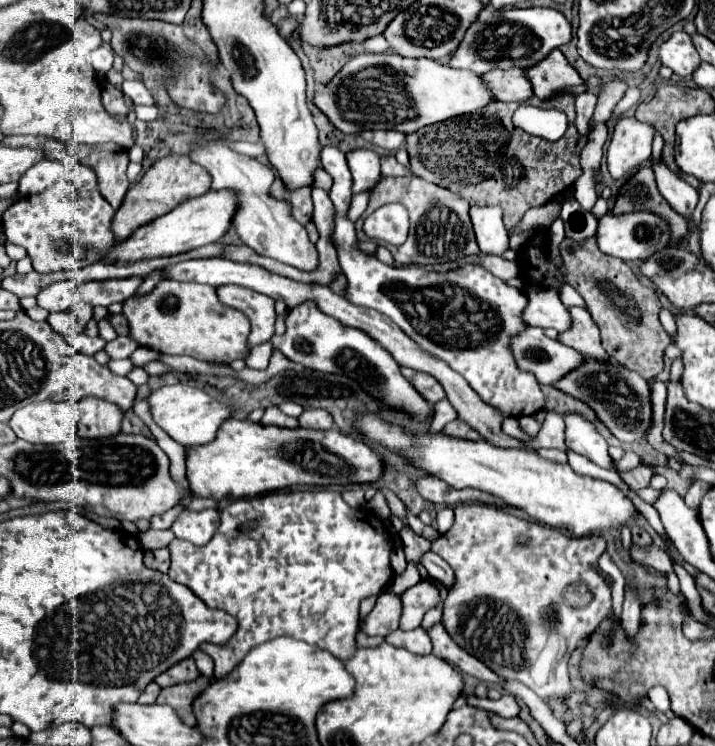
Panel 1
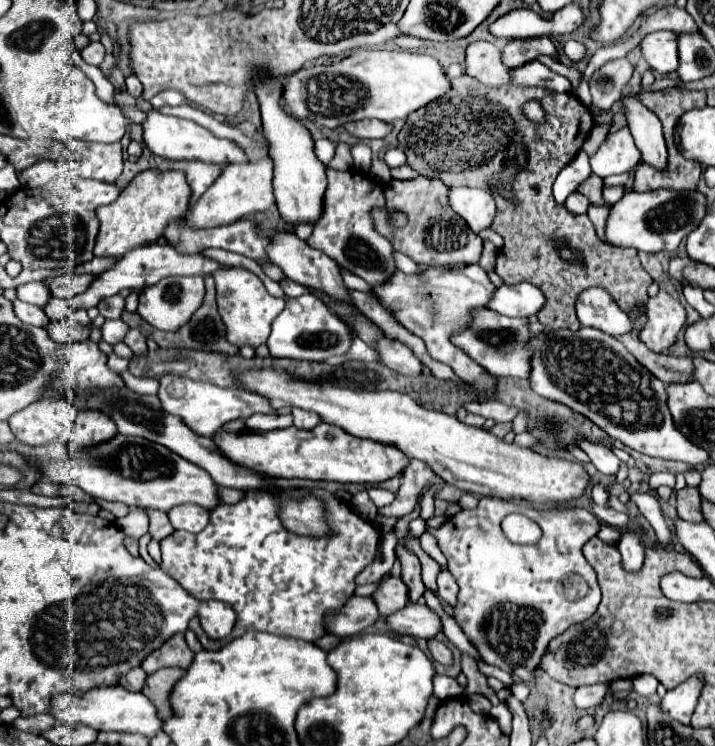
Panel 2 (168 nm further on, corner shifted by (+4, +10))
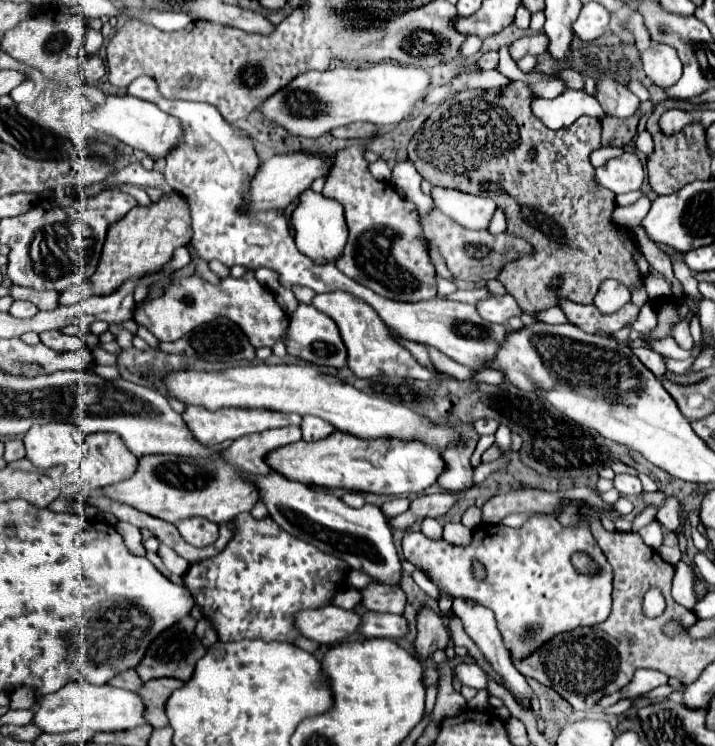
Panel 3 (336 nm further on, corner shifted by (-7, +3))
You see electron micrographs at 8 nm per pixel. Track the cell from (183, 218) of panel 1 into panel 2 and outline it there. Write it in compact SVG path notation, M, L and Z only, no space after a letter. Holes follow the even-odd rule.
M269 157L261 161L249 161L247 165L225 165L221 175L213 181L213 185L189 207L189 211L175 217L173 223L185 223L191 229L211 229L239 221L245 215L269 211L275 205L271 179L273 161Z

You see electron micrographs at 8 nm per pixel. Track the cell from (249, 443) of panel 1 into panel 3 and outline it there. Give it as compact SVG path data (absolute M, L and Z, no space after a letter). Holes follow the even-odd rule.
M334 432L332 436L318 442L296 442L288 448L278 448L268 456L272 470L288 480L304 482L308 486L346 488L358 492L374 492L386 496L418 494L436 484L446 464L438 448L420 440L398 440L398 438L372 438L362 440L348 432Z

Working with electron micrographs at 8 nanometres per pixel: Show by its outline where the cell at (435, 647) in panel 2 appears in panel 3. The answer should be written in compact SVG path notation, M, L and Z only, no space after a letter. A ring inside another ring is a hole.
M474 662L456 666L456 676L462 684L466 684L470 688L476 688L476 690L486 690L488 688L488 676Z

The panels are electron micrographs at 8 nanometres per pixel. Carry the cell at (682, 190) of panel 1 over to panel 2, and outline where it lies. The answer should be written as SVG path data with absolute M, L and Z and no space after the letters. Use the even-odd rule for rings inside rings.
M629 95L621 99L627 107L627 123L633 131L633 139L641 149L643 163L655 167L657 171L667 171L667 147L661 131L661 121L655 113L651 113L645 105Z

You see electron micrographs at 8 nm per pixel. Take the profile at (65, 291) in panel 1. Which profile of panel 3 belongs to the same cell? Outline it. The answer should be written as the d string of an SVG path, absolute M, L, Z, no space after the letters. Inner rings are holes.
M16 300L12 302L12 306L8 308L8 314L14 316L14 318L32 318L36 314L36 306L34 304L28 304L24 300Z

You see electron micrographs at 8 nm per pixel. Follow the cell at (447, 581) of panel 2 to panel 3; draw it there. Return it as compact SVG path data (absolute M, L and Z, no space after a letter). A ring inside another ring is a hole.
M454 598L454 602L452 602L452 610L454 610L454 614L462 620L466 634L478 644L478 648L480 648L480 650L484 652L484 656L490 660L492 668L504 678L504 682L508 684L510 692L512 692L518 700L526 700L526 702L528 702L530 696L532 696L532 688L526 684L526 678L524 678L520 672L516 672L516 668L512 668L510 652L504 648L500 630L496 628L494 614L492 614L488 608L484 608L484 606L476 606L476 602L474 602L474 600L468 600L468 598Z

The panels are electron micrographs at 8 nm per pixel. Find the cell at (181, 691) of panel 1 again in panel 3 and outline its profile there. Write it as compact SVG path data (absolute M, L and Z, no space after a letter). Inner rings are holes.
M156 678L156 680L148 680L142 684L140 692L136 692L136 694L144 700L144 706L146 706L144 718L150 726L154 726L154 728L168 726L168 718L164 714L164 704L166 704L170 692L180 686L182 686L182 682L174 680L174 678Z

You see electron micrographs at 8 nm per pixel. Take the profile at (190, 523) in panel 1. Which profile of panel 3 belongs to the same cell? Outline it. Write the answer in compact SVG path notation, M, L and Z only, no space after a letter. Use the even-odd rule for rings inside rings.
M186 518L186 520L178 520L176 522L176 528L178 532L182 534L182 538L196 546L196 548L202 548L202 546L210 546L216 542L218 538L218 526L216 524L210 524L210 520L204 520L204 518Z

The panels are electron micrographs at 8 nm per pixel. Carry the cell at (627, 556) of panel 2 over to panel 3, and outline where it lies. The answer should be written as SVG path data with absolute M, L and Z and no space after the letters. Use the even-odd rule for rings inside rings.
M656 518L648 526L640 528L638 534L644 540L644 544L648 544L650 548L660 548L660 544L662 544L662 524Z

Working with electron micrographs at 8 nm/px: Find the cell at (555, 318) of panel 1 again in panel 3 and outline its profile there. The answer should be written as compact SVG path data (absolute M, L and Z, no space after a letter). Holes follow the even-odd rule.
M506 294L506 296L496 296L496 298L484 298L476 304L476 310L482 320L504 324L512 316L520 316L522 308L516 304L516 300Z

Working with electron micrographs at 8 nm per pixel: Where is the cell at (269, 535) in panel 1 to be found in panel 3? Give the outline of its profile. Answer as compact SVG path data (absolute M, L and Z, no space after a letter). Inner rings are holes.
M244 514L234 522L236 534L224 552L206 562L190 564L182 578L184 586L190 590L196 604L202 606L204 618L214 624L222 642L244 638L292 642L296 636L300 636L292 624L292 616L298 610L330 604L336 582L342 584L346 566L342 560L294 538L270 516L256 520L250 514Z

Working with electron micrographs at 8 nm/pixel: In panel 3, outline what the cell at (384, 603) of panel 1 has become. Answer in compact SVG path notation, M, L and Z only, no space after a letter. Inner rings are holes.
M322 606L296 612L294 624L304 638L332 646L342 642L346 636L356 634L356 624L360 624L360 616L338 606Z

